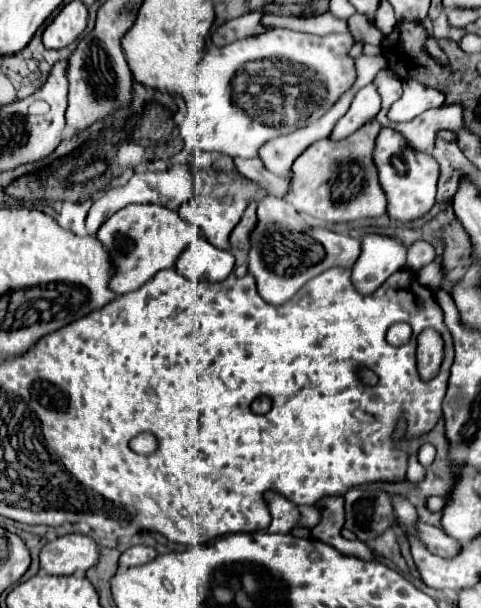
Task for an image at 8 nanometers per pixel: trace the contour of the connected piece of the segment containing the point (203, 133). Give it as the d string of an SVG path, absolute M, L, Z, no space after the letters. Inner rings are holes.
M274 28L254 38L236 40L224 48L208 48L198 64L198 85L192 98L186 102L185 113L175 114L179 136L187 156L200 149L206 152L220 152L230 158L254 158L258 146L266 140L292 132L294 128L302 126L304 120L312 114L314 118L320 118L354 82L354 60L348 56L352 44L352 36L348 34L314 36ZM266 110L268 114L274 114L272 122L264 122Z

